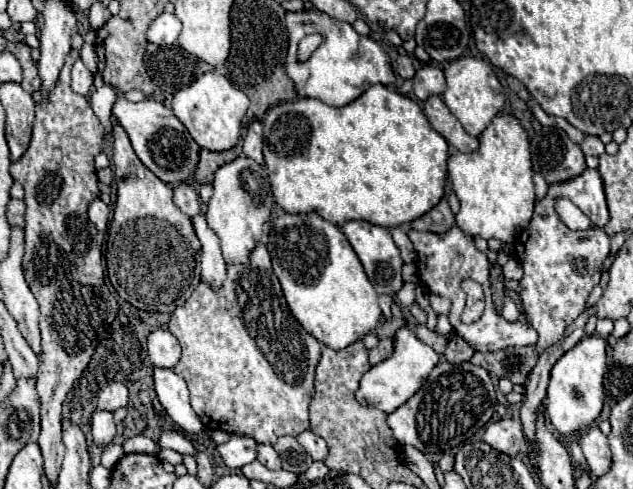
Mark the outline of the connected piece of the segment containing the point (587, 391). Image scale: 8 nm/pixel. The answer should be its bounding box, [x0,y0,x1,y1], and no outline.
[545,335,607,435]

